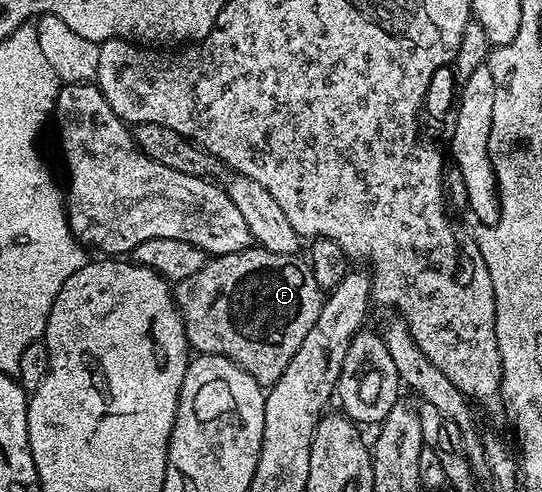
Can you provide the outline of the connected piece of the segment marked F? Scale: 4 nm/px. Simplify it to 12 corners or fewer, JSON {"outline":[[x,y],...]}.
{"outline":[[210,257],[176,283],[197,354],[273,385],[319,320],[304,257]]}

